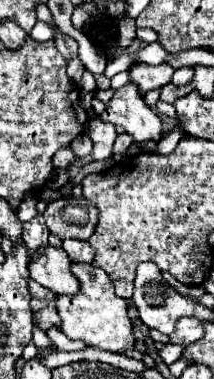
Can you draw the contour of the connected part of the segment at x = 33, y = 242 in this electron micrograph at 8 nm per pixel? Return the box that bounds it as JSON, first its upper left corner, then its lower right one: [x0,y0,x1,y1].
[23,215,49,259]

